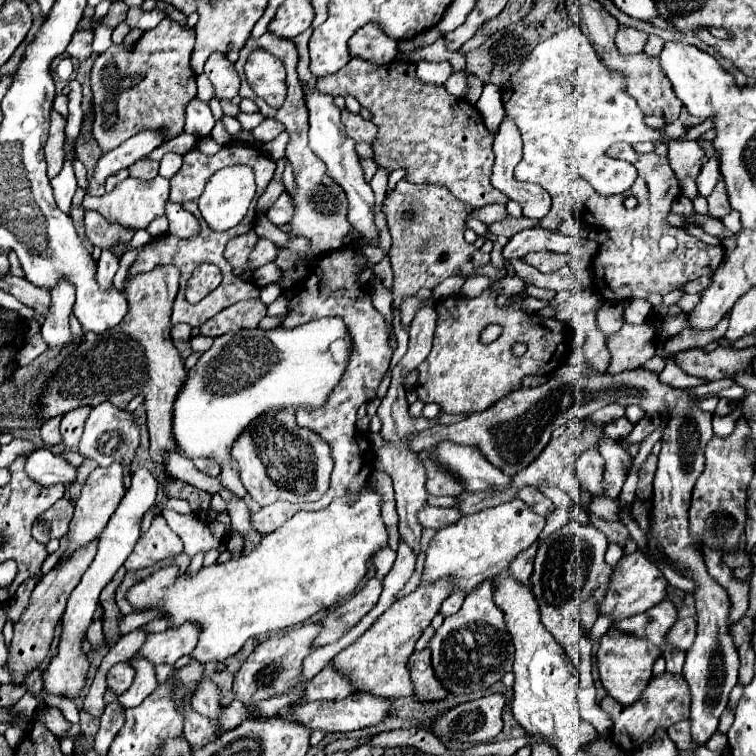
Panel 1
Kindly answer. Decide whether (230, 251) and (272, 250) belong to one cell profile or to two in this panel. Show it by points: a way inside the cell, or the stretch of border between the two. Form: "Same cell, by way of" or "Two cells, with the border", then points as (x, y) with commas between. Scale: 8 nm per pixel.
Two cells, with the border (254, 271), (250, 267), (250, 255), (253, 253), (254, 247), (257, 245), (257, 242), (260, 239)

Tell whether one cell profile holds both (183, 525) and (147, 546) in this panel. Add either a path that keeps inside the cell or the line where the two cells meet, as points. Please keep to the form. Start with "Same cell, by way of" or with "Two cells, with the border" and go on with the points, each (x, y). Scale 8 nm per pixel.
Two cells, with the border (161, 513), (167, 519), (169, 528), (171, 528), (172, 531), (175, 531), (181, 537), (181, 540), (184, 544), (184, 552)

